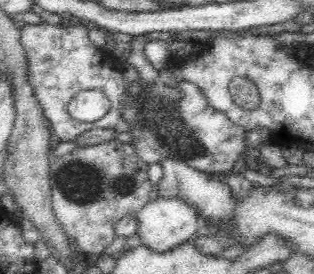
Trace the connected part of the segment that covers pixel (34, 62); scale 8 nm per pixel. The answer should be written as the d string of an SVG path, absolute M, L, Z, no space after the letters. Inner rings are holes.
M42 21L41 24L26 24L21 28L20 41L26 52L26 74L32 91L42 109L43 117L50 122L55 142L68 142L88 131L114 129L123 119L122 95L125 80L122 78L122 63L112 54L103 51L89 39L89 31L83 26L59 27ZM98 89L110 101L110 110L92 124L72 120L67 105L74 95L82 90Z

